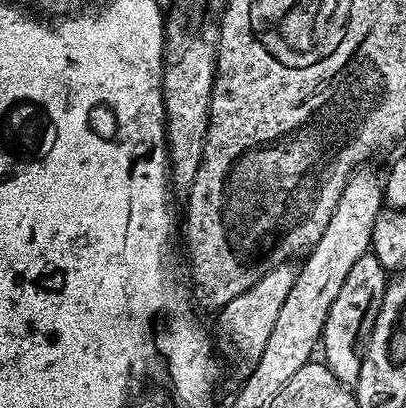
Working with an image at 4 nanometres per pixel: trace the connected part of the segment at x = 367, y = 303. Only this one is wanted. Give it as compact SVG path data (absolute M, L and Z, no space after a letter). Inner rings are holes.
M372 252L359 256L347 272L347 280L343 280L343 288L339 288L339 296L331 300L331 312L327 312L327 320L323 324L320 353L326 366L335 372L335 376L347 387L352 387L359 380L359 370L363 368L363 356L369 349L369 337L375 324L375 316L379 316L379 304L383 304L387 271Z

